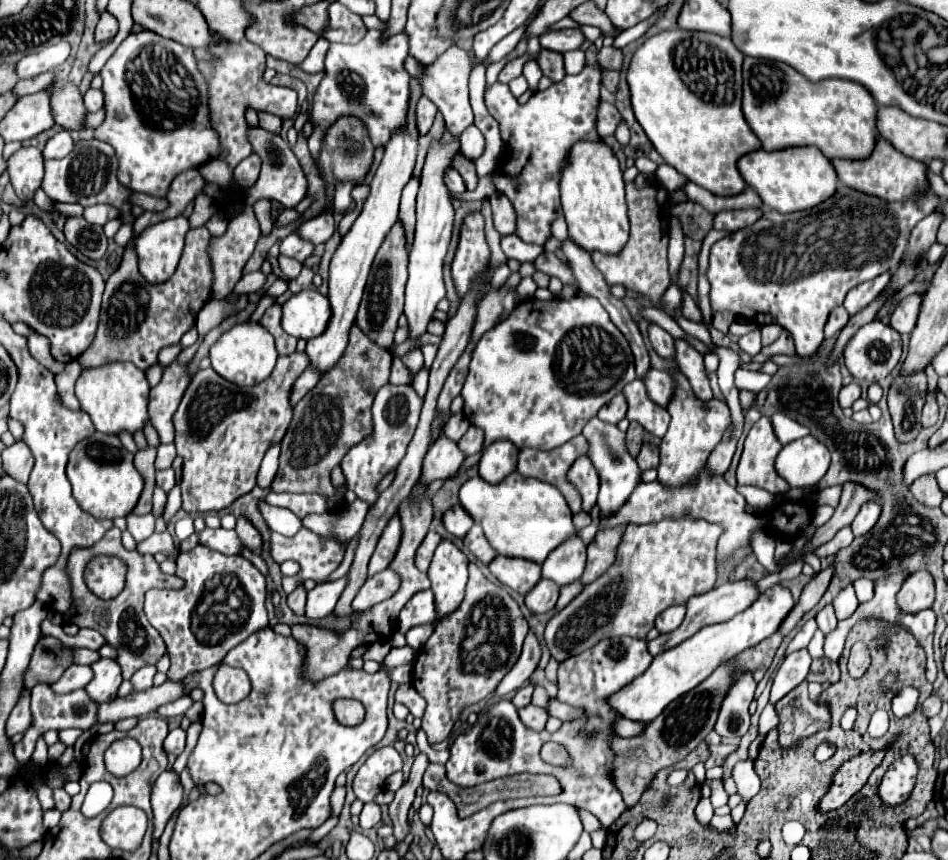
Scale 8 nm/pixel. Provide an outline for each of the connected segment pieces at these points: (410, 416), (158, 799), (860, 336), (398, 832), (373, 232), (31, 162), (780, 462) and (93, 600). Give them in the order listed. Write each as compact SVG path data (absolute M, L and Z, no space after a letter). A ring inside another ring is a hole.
M383 385L373 401L373 431L363 439L363 443L353 445L341 459L341 469L347 479L347 487L357 493L359 499L373 503L377 499L375 485L405 457L407 445L413 439L415 427L419 423L421 397L411 385Z
M173 769L163 771L155 785L153 785L153 793L151 793L151 805L153 805L153 813L155 813L155 833L153 839L159 839L171 813L181 805L183 801L183 785L179 781L179 775Z
M873 321L863 325L855 337L847 343L845 347L845 365L849 369L849 373L859 379L859 381L881 381L885 379L895 365L901 359L901 335L897 335L897 331L893 331L893 327L881 323L881 321Z
M419 753L415 755L415 763L411 767L411 773L409 773L409 779L403 783L403 787L395 793L395 799L393 803L389 805L389 815L393 819L393 827L395 827L395 837L397 841L403 841L403 837L407 835L409 831L409 825L407 825L407 813L409 813L409 807L415 799L415 791L417 787L421 785L421 779L423 779L423 773L425 769L429 767L429 757L425 753Z
M411 77L409 87L411 87L411 95L409 95L409 111L407 111L405 127L401 127L401 131L393 131L393 139L389 139L389 143L385 145L383 161L371 181L371 193L365 199L357 221L353 223L349 233L341 239L341 245L337 247L337 251L331 259L329 295L327 297L333 307L333 315L331 315L327 331L323 335L319 335L317 339L309 339L307 349L305 349L305 353L309 355L309 365L315 367L321 375L325 375L325 371L329 371L329 367L335 367L337 359L341 359L341 355L347 347L349 329L355 323L357 307L361 303L361 295L363 295L363 289L365 289L365 283L369 277L369 267L377 255L377 247L381 247L381 243L385 241L389 227L393 227L393 223L397 223L401 191L413 175L417 149L419 149L419 131L417 131L413 107L417 107L417 99L423 97L423 87L421 87L419 77Z
M21 147L7 161L7 171L17 197L31 199L43 179L43 157L37 147Z
M807 435L783 445L775 459L775 469L791 487L817 485L823 479L829 461L829 449L813 435Z
M117 527L107 531L105 537L99 543L95 543L91 549L75 549L69 555L69 567L67 569L69 569L69 577L71 577L71 585L73 585L73 605L65 613L65 623L75 623L79 627L97 629L105 637L107 645L111 645L117 651L117 663L121 665L123 679L131 679L131 675L135 671L139 671L139 667L157 665L157 661L167 653L167 649L165 649L165 641L161 639L159 631L151 623L147 623L147 617L143 613L143 597L151 587L181 589L183 581L175 575L165 575L159 569L159 565L155 563L153 555L143 555L139 551L127 551L121 545L121 531ZM97 555L121 557L127 565L125 589L117 597L107 599L107 601L97 599L97 595L93 595L85 583L85 567Z

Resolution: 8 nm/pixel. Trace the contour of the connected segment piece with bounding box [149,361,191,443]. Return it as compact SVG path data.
M175 361L165 367L163 379L149 393L149 419L159 433L161 443L173 443L173 413L189 385L189 375L185 365L177 365Z

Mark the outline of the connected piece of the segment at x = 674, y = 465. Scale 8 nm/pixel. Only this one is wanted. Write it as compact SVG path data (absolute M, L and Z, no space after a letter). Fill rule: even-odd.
M671 371L673 381L677 383L673 399L667 405L667 411L671 415L669 431L665 433L659 449L661 449L661 463L657 469L657 479L669 487L681 485L681 481L691 481L695 473L701 470L709 457L709 451L721 441L721 435L725 427L731 423L729 407L725 401L711 399L711 401L701 401L697 395L693 395L693 389L689 387L689 381L685 379L683 373Z

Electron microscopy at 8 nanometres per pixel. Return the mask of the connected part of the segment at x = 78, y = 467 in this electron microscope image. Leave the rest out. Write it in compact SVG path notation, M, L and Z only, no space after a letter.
M93 433L91 437L77 443L77 447L69 455L67 477L73 485L73 497L97 519L115 519L127 517L137 505L145 481L141 473L133 465L133 455L121 445L115 435Z

